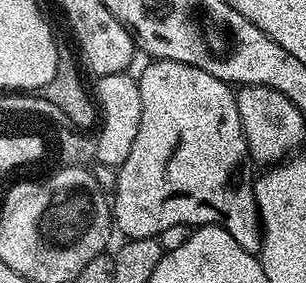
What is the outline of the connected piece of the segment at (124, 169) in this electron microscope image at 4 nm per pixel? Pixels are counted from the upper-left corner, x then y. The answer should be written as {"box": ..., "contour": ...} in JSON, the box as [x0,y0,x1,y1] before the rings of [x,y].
{"box":[112,60,262,254],"contour":[[[155,60],[149,61],[150,65],[143,70],[142,76],[137,77],[140,86],[140,130],[136,130],[136,142],[132,142],[132,151],[128,158],[118,168],[118,181],[112,189],[112,220],[123,232],[123,237],[134,239],[136,237],[155,238],[161,237],[168,226],[176,224],[185,224],[187,226],[205,226],[208,224],[217,224],[220,228],[226,228],[244,250],[258,254],[262,250],[262,217],[258,215],[258,203],[254,197],[253,183],[248,179],[245,180],[238,171],[242,168],[242,163],[247,163],[248,153],[246,150],[246,135],[240,122],[240,110],[238,109],[238,98],[235,89],[226,84],[220,78],[212,78],[204,70],[196,66],[188,66],[184,62],[174,62],[172,60]]]}

